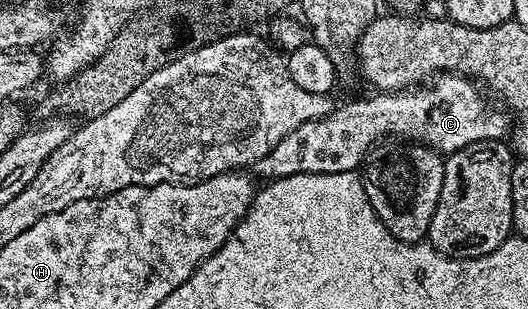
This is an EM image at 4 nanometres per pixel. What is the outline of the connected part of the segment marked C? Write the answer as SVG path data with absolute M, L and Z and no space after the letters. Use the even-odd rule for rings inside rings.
M438 73L429 80L428 85L415 85L389 93L374 93L371 99L354 99L343 107L342 104L335 106L330 114L314 121L304 121L304 125L292 129L292 133L288 133L284 141L276 141L276 147L252 165L253 174L263 175L263 180L273 181L293 175L357 172L370 148L387 137L401 137L406 141L424 143L439 153L459 151L468 145L489 139L505 140L512 127L511 116L501 106L493 107L478 90L479 84L467 76Z

